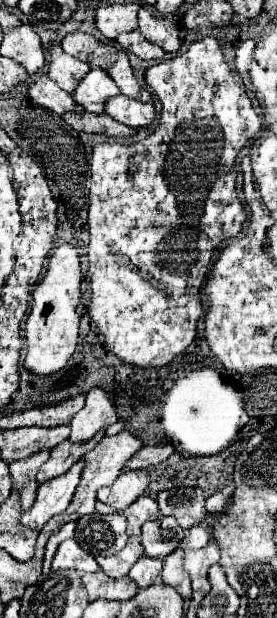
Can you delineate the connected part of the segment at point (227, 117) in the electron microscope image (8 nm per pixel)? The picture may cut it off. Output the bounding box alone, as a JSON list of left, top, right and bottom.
[88,37,260,367]

